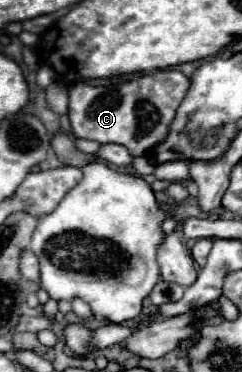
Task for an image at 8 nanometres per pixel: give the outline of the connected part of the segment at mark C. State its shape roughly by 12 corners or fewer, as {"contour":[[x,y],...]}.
{"contour":[[161,69],[69,89],[73,135],[131,155],[165,141],[191,79]]}

